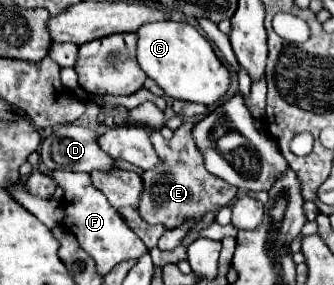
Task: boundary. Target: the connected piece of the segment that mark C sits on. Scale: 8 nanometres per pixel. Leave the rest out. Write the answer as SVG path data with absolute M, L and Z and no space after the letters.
M185 21L145 23L137 31L137 61L169 97L211 105L229 87L229 71L217 59L211 43Z

